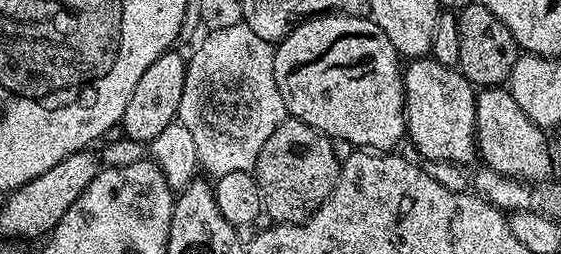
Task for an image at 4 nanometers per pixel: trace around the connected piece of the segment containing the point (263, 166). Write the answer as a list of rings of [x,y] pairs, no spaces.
[[[286,119],[277,126],[273,135],[263,145],[253,170],[262,192],[266,216],[271,217],[270,220],[276,224],[299,224],[310,218],[332,193],[332,189],[339,178],[340,164],[341,162],[336,159],[336,155],[333,153],[330,138],[309,127],[303,121]]]

